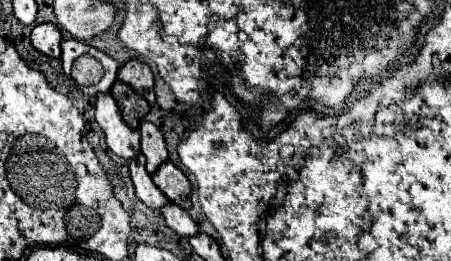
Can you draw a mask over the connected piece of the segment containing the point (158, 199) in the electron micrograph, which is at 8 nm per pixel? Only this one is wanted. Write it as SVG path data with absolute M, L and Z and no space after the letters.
M140 154L138 158L134 158L130 162L130 176L132 176L132 182L134 182L134 188L136 188L136 196L152 210L160 210L164 208L168 202L168 198L162 194L162 190L156 188L156 184L152 182L150 174L146 172L144 168L146 164L146 158Z

